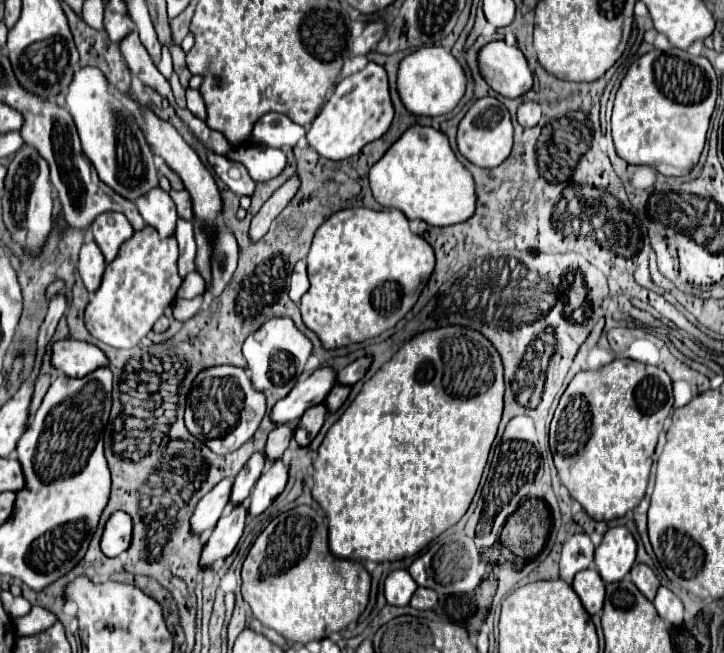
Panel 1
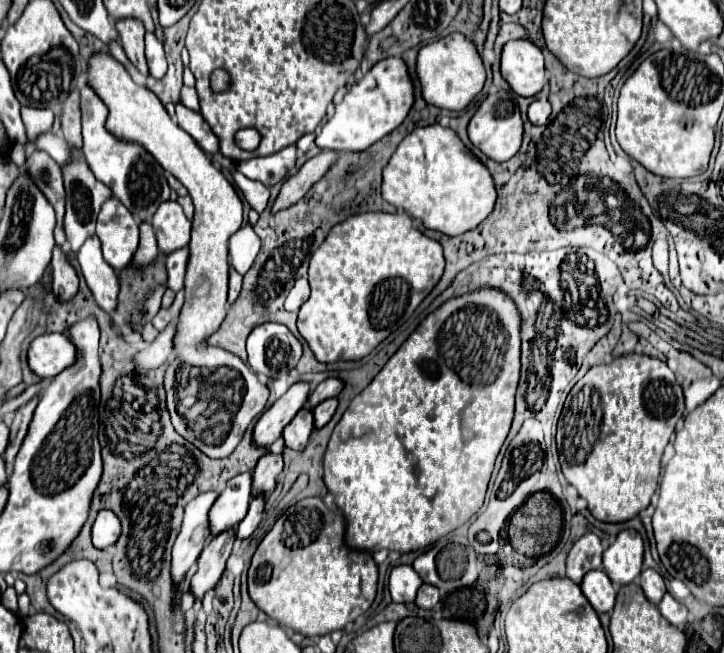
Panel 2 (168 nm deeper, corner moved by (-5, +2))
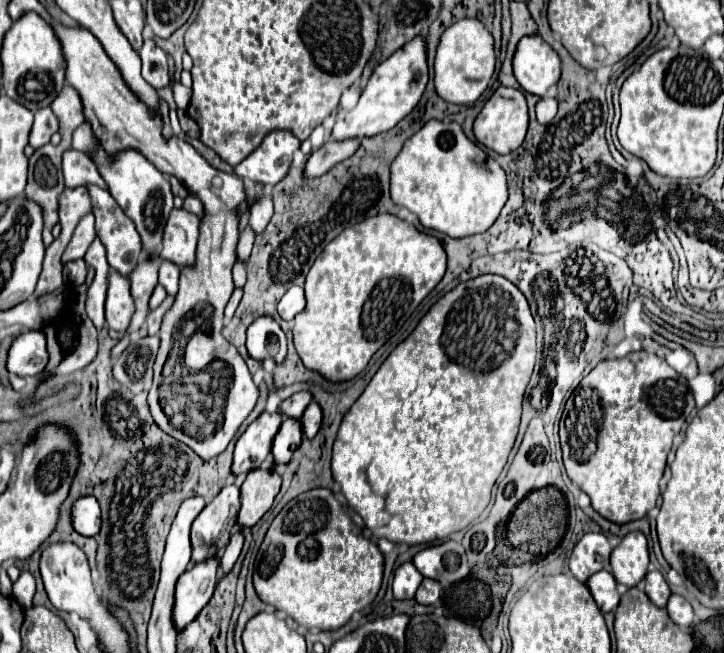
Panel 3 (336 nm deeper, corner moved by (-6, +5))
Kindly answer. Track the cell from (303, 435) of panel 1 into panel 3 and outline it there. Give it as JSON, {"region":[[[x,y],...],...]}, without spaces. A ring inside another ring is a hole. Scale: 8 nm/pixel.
{"region":[[[285,418],[273,442],[275,464],[287,464],[291,460],[291,454],[299,448],[301,440],[303,440],[303,424],[295,418]]]}

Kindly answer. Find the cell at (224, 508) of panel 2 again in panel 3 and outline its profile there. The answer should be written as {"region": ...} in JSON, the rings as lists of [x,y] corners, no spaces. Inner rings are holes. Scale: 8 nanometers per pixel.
{"region":[[[237,484],[225,486],[211,504],[207,504],[195,518],[191,528],[193,562],[201,562],[213,554],[219,554],[237,524],[241,504],[241,492]]]}

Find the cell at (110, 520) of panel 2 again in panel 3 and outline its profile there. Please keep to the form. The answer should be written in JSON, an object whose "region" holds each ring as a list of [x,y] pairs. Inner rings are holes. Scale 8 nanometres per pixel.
{"region":[[[93,496],[75,502],[73,528],[83,536],[97,536],[101,530],[101,506]]]}

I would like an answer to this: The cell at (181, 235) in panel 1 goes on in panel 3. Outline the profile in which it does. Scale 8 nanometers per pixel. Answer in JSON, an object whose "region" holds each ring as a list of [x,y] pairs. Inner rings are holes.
{"region":[[[169,260],[161,262],[159,284],[165,286],[167,294],[173,294],[173,296],[177,294],[177,288],[179,288],[179,268],[175,268],[173,262],[169,262]]]}

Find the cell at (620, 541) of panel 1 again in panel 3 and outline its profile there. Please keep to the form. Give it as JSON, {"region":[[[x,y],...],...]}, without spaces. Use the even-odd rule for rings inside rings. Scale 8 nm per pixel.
{"region":[[[629,532],[611,552],[613,576],[617,582],[629,588],[645,578],[647,564],[649,564],[649,552],[647,552],[647,538],[643,536],[643,532]]]}

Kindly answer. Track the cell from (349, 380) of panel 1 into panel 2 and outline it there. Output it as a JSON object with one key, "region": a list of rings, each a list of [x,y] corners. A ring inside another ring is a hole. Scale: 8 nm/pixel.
{"region":[[[326,379],[326,381],[322,381],[316,389],[312,389],[310,401],[306,403],[306,407],[312,409],[312,407],[316,407],[318,403],[322,403],[328,397],[336,397],[340,393],[340,389],[342,389],[342,381],[340,379]]]}

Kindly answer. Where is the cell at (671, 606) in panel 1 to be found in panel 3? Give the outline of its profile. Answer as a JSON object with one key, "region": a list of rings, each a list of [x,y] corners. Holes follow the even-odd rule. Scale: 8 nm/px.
{"region":[[[671,594],[669,602],[667,602],[667,612],[669,612],[671,620],[681,628],[689,628],[693,624],[693,608],[683,596]]]}

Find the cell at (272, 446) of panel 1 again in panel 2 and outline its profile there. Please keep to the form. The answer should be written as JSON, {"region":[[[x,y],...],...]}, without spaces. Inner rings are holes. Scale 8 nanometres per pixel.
{"region":[[[272,453],[264,455],[252,473],[252,495],[268,497],[276,487],[280,471],[282,471],[282,455]]]}

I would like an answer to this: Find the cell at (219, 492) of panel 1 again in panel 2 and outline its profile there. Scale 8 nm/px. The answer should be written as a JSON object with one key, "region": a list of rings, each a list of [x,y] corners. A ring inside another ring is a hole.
{"region":[[[216,491],[200,493],[184,507],[184,519],[176,543],[172,547],[172,567],[170,577],[174,583],[174,591],[186,581],[190,567],[194,567],[196,559],[200,557],[206,541],[210,539],[208,533],[208,511],[218,497]]]}

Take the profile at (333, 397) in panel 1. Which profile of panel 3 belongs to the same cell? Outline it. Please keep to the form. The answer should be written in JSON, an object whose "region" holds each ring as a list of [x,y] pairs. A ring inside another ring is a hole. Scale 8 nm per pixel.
{"region":[[[311,402],[311,404],[307,406],[303,418],[301,418],[303,434],[305,434],[307,438],[313,438],[313,436],[319,432],[319,428],[321,428],[321,420],[323,420],[323,410],[321,410],[321,406],[319,406],[317,402]]]}

